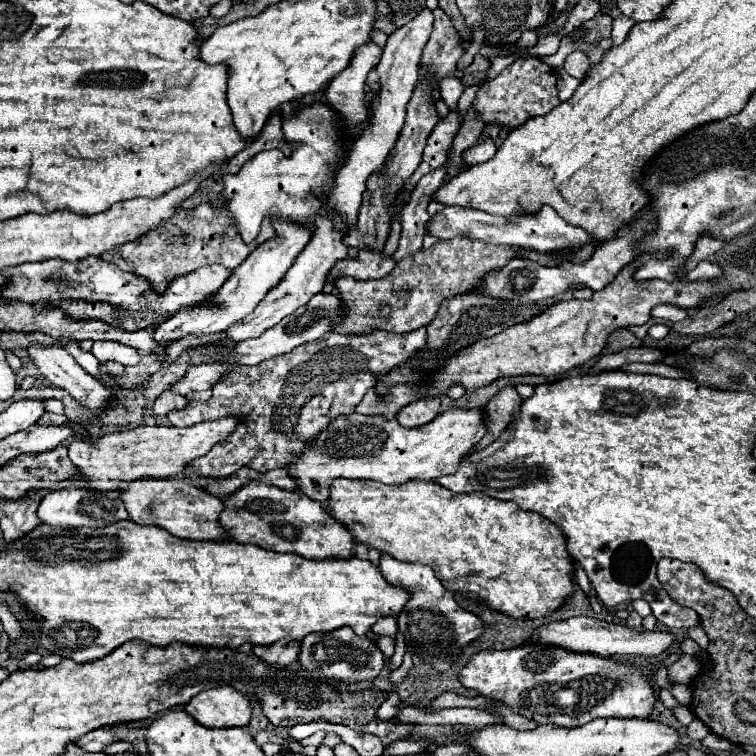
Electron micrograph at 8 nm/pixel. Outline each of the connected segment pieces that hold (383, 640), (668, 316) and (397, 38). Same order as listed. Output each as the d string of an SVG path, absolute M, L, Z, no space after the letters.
M379 636L375 640L375 644L379 644L379 648L381 648L381 652L383 652L385 658L393 656L393 652L395 652L395 640L391 636Z
M659 304L651 310L651 316L653 318L661 318L661 320L671 320L671 322L679 322L687 316L687 312L679 306L673 306L673 304Z
M423 8L411 22L407 22L395 34L391 34L387 46L383 48L381 62L377 64L377 72L381 80L381 100L373 104L373 128L369 128L369 132L365 132L365 136L357 140L353 152L349 154L349 160L345 162L345 168L337 172L337 188L333 188L333 204L337 204L337 208L341 208L345 216L349 216L349 220L353 220L353 226L357 222L357 212L363 202L367 178L385 162L397 140L397 132L401 132L403 128L405 106L411 98L415 82L419 80L417 68L419 68L421 52L431 36L431 30L433 30L433 12L429 8Z

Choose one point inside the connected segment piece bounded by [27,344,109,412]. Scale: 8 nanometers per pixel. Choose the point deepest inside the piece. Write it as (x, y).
(53, 362)

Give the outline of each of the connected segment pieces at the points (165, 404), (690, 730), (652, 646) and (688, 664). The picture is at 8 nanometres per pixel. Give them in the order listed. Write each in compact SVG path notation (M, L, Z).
M163 392L155 404L153 404L153 414L155 416L165 416L169 410L175 410L175 408L183 408L187 404L187 400L183 396L177 396L173 392Z
M697 718L687 726L687 735L694 741L701 741L709 733L709 728L701 720L697 720Z
M577 616L569 618L563 622L551 622L539 628L539 634L533 636L531 642L543 642L543 644L553 644L577 652L591 652L597 656L615 656L615 654L643 654L643 656L659 656L665 650L675 644L675 636L669 632L657 632L657 630L631 630L625 624L613 624L605 622L599 618L589 618L589 616Z
M681 656L677 662L667 666L669 680L677 684L691 684L699 672L701 672L701 662L697 656Z

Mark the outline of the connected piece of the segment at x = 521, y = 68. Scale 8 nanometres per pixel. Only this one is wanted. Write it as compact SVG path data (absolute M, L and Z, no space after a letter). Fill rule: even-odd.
M517 58L495 80L489 80L479 88L473 106L485 122L497 122L501 126L515 128L533 116L547 114L559 104L555 74L557 72L539 58Z

